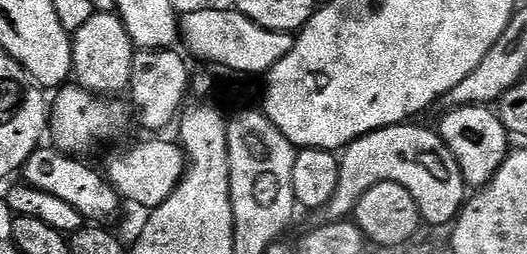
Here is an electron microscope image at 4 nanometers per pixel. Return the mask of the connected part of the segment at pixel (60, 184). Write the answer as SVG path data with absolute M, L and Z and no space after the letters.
M40 146L35 153L24 162L21 169L22 183L33 186L37 190L45 190L57 198L69 202L77 214L81 214L87 222L111 222L119 212L121 198L114 186L102 175L99 176L87 165L83 158L68 156L54 146Z

